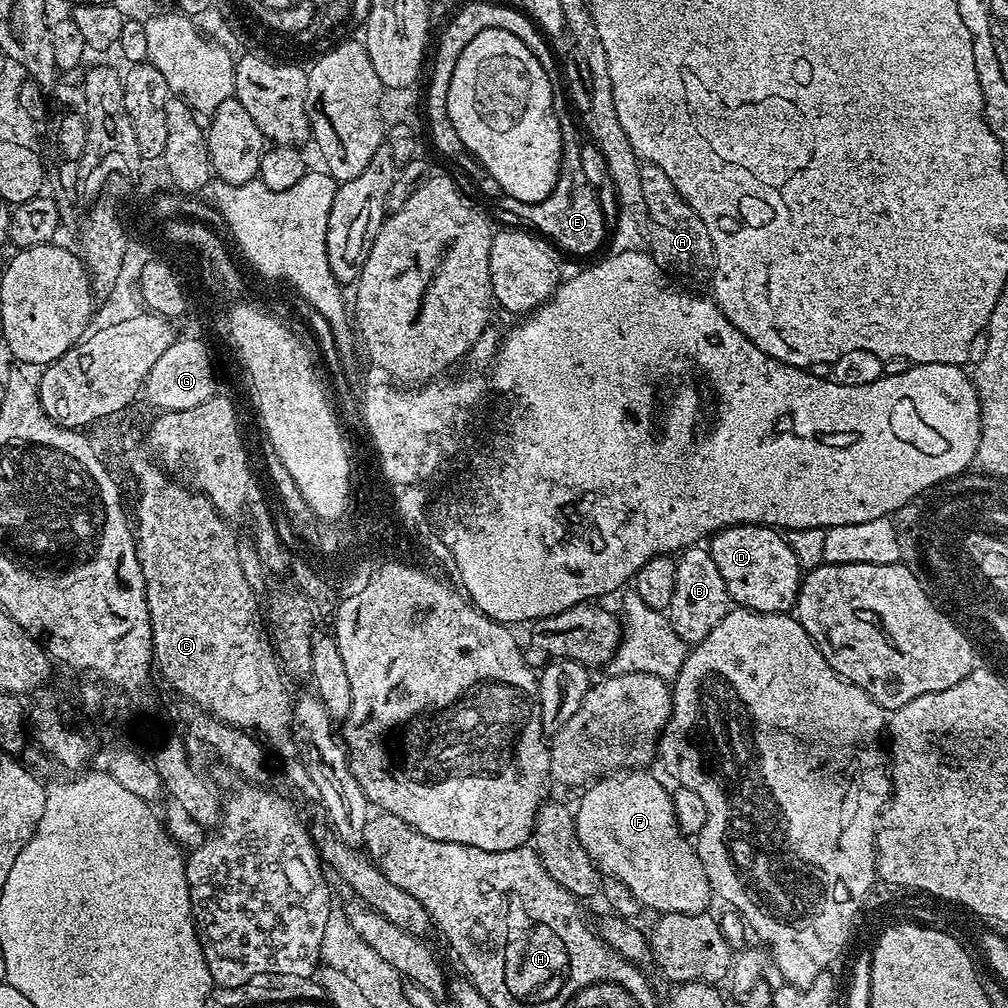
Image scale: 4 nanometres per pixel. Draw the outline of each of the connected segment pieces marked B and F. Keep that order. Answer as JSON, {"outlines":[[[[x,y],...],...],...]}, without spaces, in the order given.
{"outlines":[[[[693,546],[685,548],[676,560],[678,578],[674,582],[674,598],[670,598],[670,606],[666,609],[668,621],[674,626],[674,632],[684,643],[695,646],[703,642],[706,634],[726,618],[730,610],[730,601],[726,582],[722,582],[722,574],[718,574],[718,566],[714,566],[714,558],[707,547]]],[[[625,770],[622,772],[613,772],[609,775],[599,777],[587,785],[583,789],[584,797],[580,800],[580,809],[575,809],[574,819],[576,822],[576,833],[582,842],[582,846],[586,850],[586,854],[592,863],[604,876],[612,876],[618,882],[622,882],[630,888],[630,894],[634,894],[634,898],[645,909],[653,908],[656,914],[665,912],[673,912],[674,914],[698,914],[699,912],[708,912],[710,906],[708,903],[714,900],[714,893],[710,882],[706,878],[706,870],[702,866],[702,862],[698,858],[693,841],[678,826],[678,818],[674,814],[674,802],[672,801],[672,792],[664,789],[664,784],[655,776],[654,773],[648,772],[652,770]]]]}

